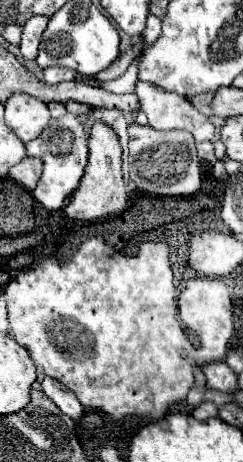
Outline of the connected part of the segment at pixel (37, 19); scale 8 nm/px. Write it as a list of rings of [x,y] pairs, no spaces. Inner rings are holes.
[[[30,16],[22,28],[22,42],[20,42],[20,52],[26,60],[36,58],[36,50],[42,38],[42,32],[46,30],[48,18],[46,16]]]

